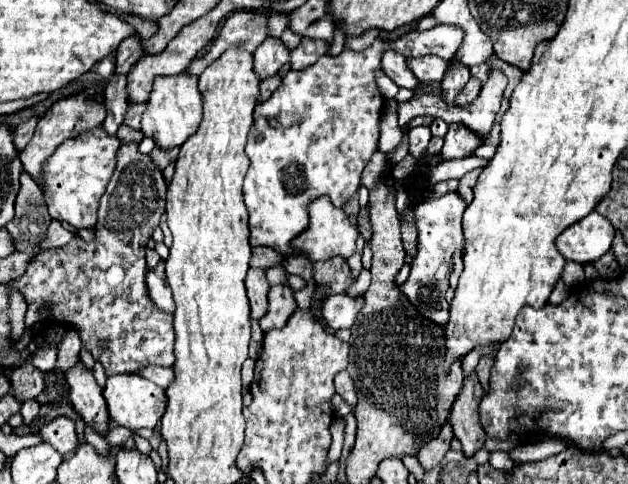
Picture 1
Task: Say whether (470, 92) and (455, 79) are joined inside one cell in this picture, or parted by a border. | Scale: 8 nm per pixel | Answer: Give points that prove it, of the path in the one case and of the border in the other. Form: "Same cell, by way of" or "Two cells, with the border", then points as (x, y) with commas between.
Two cells, with the border (456, 104), (458, 94), (465, 88), (465, 85), (470, 81), (471, 77)

